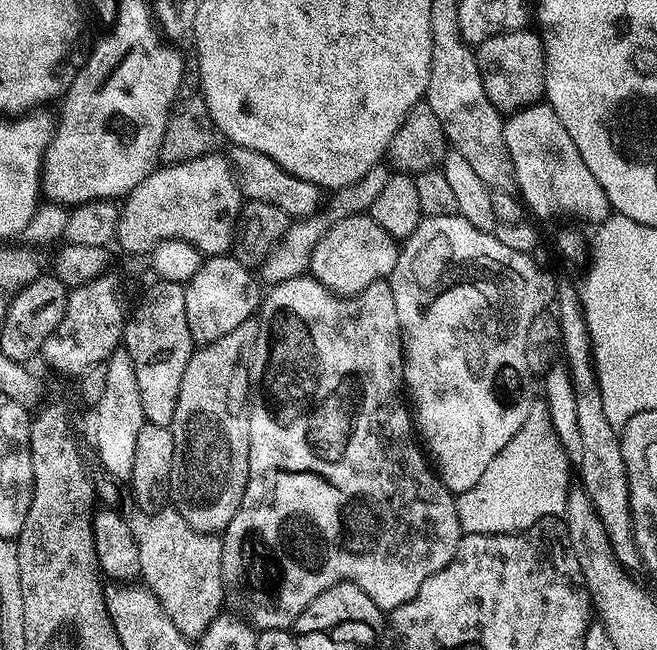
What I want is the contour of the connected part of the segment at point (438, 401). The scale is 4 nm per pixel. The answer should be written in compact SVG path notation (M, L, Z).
M458 214L452 216L431 216L425 215L420 221L418 230L410 234L407 240L403 241L400 248L400 257L394 266L391 276L387 277L388 285L394 290L394 302L398 309L398 322L400 323L400 341L404 347L404 387L411 403L420 407L418 412L418 432L430 453L431 463L434 471L439 476L440 481L450 489L453 494L459 494L470 490L482 478L486 466L494 462L496 455L522 430L522 422L526 422L526 417L530 414L530 406L538 398L538 388L534 383L534 377L530 366L526 366L526 340L480 340L480 233L466 218Z

